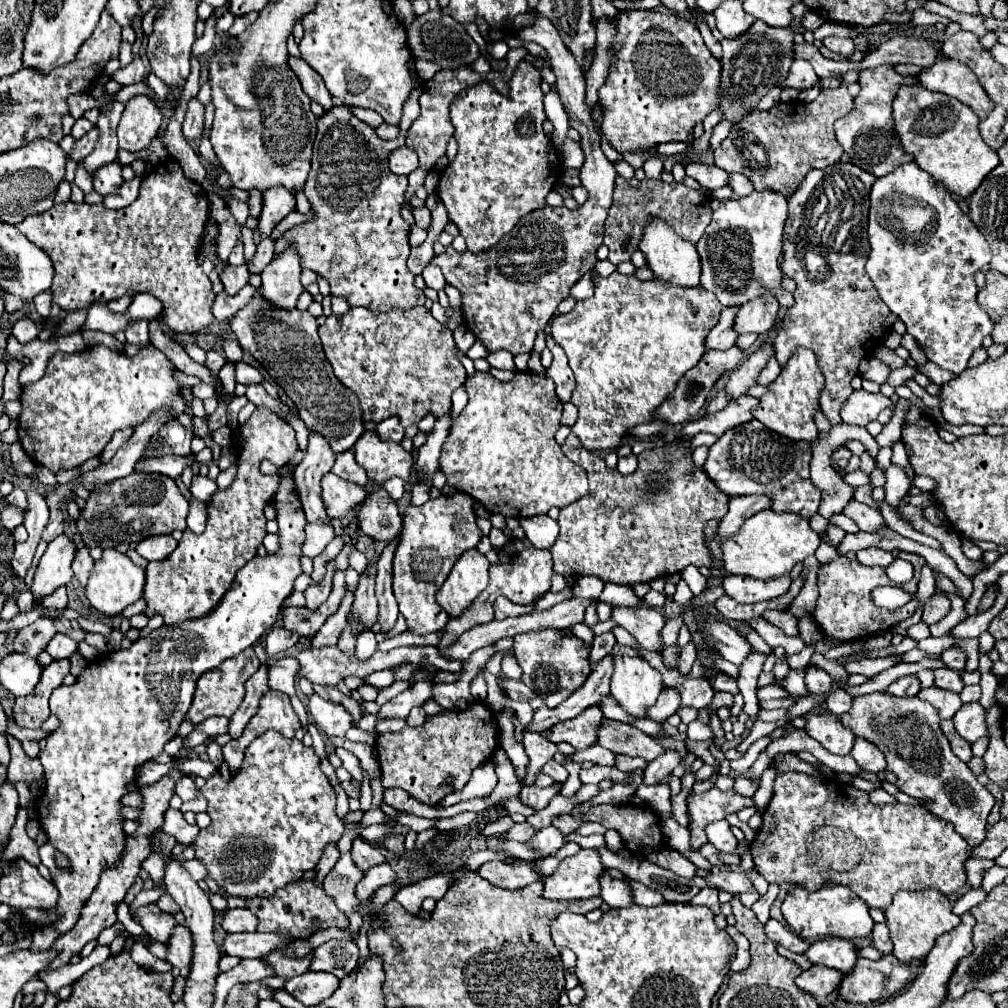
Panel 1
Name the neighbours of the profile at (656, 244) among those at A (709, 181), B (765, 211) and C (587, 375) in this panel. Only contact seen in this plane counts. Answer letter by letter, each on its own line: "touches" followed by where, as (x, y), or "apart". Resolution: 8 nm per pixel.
A: apart
B: touches (699, 263)
C: touches (676, 284)

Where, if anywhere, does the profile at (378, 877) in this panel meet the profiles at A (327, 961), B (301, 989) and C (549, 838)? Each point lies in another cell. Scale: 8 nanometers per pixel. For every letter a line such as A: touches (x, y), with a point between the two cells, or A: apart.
A: apart
B: apart
C: apart

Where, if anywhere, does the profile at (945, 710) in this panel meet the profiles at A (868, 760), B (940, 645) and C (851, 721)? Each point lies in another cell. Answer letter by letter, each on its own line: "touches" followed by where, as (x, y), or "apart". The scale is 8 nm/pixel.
A: apart
B: apart
C: touches (931, 704)

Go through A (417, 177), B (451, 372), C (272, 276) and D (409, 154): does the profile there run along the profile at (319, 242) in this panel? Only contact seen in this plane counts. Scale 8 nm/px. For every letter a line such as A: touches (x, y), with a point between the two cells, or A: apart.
A: touches (406, 190)
B: touches (387, 311)
C: touches (297, 252)
D: touches (388, 163)

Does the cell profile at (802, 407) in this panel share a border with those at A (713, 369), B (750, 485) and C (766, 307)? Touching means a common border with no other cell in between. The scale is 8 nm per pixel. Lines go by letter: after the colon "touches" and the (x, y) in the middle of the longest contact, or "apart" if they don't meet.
A: apart
B: touches (780, 433)
C: apart

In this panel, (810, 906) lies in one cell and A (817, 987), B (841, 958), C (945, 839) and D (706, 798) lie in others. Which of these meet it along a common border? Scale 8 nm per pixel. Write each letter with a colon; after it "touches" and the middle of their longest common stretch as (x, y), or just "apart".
A: apart
B: touches (833, 937)
C: touches (834, 883)
D: apart

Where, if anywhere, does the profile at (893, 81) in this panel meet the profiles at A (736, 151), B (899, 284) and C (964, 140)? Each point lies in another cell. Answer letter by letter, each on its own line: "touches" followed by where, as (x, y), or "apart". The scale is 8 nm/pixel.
A: touches (838, 119)
B: touches (894, 169)
C: touches (894, 122)

